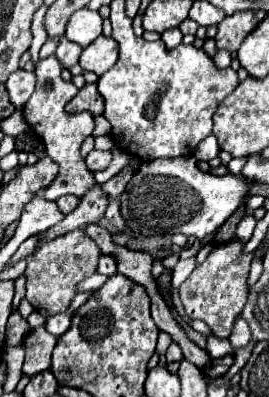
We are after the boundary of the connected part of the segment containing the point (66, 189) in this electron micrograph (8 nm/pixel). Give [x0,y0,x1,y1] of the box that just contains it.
[24,56,96,200]

